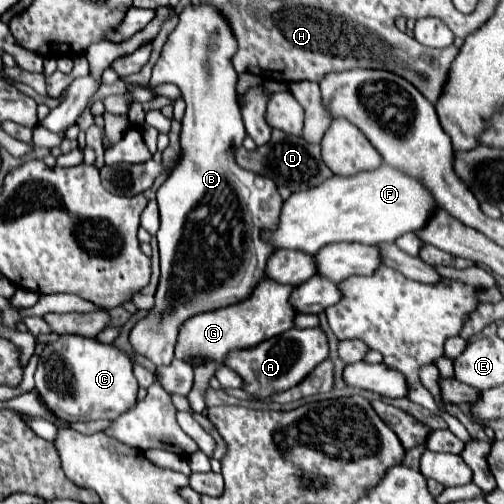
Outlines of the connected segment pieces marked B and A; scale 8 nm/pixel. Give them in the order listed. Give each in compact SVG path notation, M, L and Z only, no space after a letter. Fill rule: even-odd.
M189 5L179 15L179 25L169 35L169 41L165 43L163 53L151 75L151 87L161 85L165 81L175 83L187 103L185 119L181 121L183 155L157 191L157 203L161 213L161 227L157 231L161 253L161 281L155 293L155 307L143 321L133 327L129 337L131 345L155 365L169 365L173 361L173 349L183 321L187 321L195 313L215 311L225 305L233 305L247 299L255 287L255 281L259 283L265 277L265 261L273 253L273 247L263 241L261 231L277 229L283 205L277 185L273 183L273 179L245 171L233 161L233 149L237 149L247 135L237 105L237 73L231 67L231 57L235 55L235 51L237 41L221 13L211 5Z
M315 327L315 329L289 329L287 333L271 337L269 341L263 341L253 349L233 351L229 357L225 357L223 365L239 373L243 381L241 389L247 395L251 395L251 399L269 403L273 395L299 385L327 357L329 357L327 335L323 333L321 327Z

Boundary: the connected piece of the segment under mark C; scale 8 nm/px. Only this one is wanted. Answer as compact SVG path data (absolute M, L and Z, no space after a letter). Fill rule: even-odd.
M59 335L57 341L51 341L43 347L39 353L39 365L35 371L35 389L43 397L43 401L49 405L49 409L65 421L93 421L93 419L107 419L115 421L121 413L127 413L137 403L137 379L133 375L133 361L131 357L121 351L113 343L101 343L95 337L83 337L83 335ZM53 373L73 373L71 387L73 395L65 393L65 389L59 391L59 383L53 381Z

